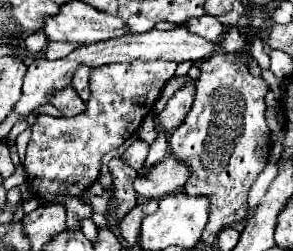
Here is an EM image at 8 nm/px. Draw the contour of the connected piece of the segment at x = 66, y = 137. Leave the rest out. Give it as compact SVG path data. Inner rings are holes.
M133 61L111 63L93 69L89 87L91 97L87 109L75 117L51 117L39 115L33 123L33 135L25 151L27 185L35 197L43 197L47 203L61 203L67 209L67 231L81 231L81 219L93 217L93 207L81 193L97 181L101 169L101 157L119 149L151 113L153 103L159 99L165 83L175 75L177 63L173 61Z

